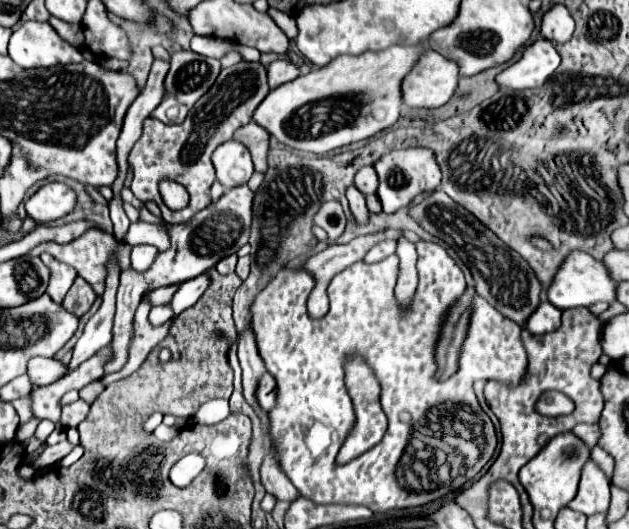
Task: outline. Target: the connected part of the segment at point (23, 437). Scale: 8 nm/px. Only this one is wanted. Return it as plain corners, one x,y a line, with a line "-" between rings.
34,418
34,420
28,420
26,424
22,424
22,426
18,428
18,432
16,432
16,438
18,438
20,442
26,442
28,438
32,438
38,422
40,422
40,418

